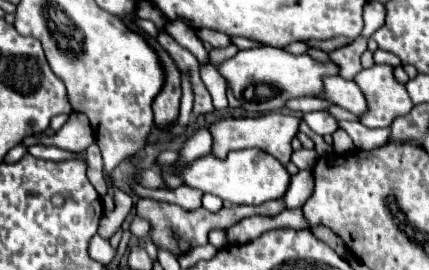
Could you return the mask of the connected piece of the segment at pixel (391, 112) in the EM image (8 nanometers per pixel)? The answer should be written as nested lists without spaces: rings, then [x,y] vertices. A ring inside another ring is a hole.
[[[376,66],[362,70],[354,82],[364,90],[368,100],[368,114],[360,118],[360,122],[368,128],[390,126],[396,116],[404,116],[412,110],[412,100],[402,84],[394,80],[392,66]]]

